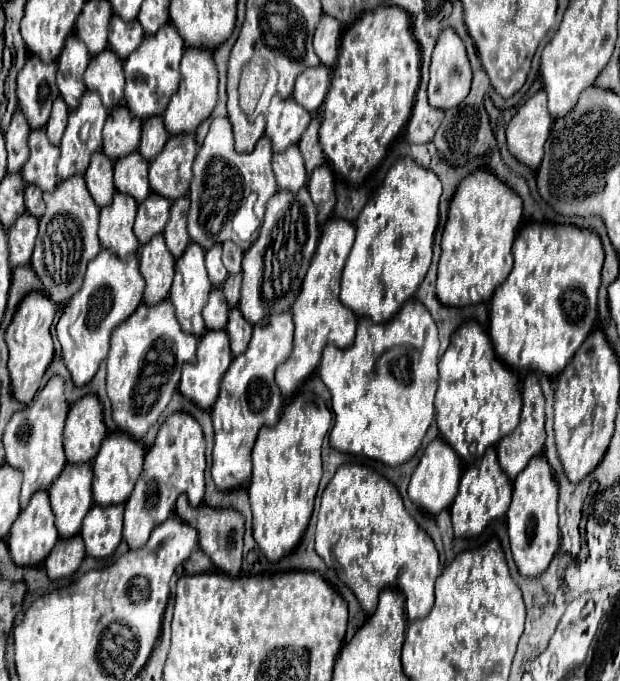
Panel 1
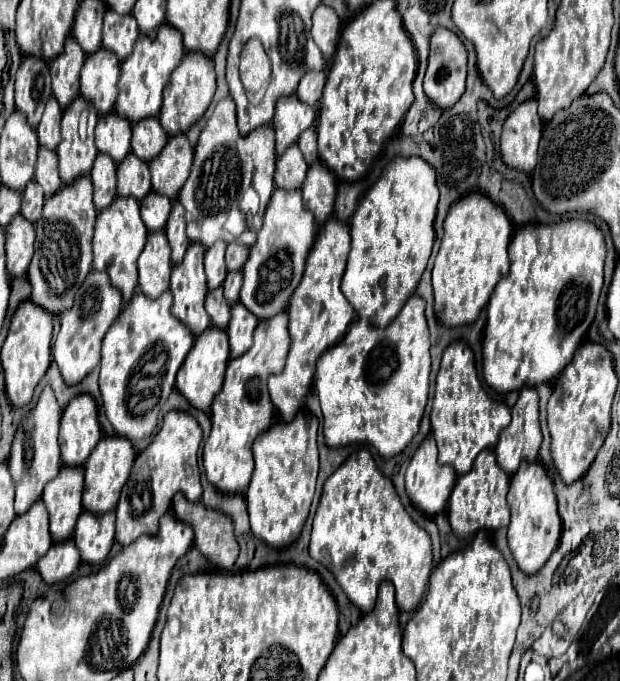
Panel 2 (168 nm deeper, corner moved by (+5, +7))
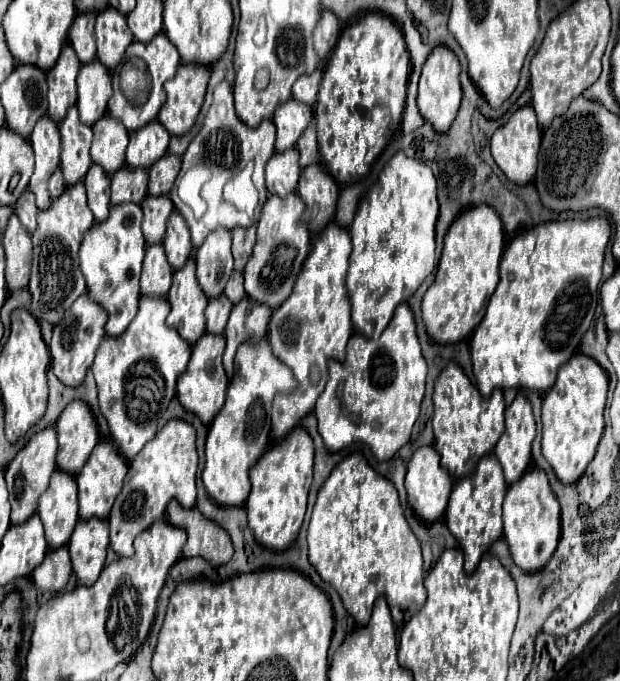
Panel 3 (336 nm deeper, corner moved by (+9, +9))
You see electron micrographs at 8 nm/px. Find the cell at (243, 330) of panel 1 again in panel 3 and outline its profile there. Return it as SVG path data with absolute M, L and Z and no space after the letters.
M242 299L234 305L224 337L226 337L226 353L224 353L224 369L228 375L234 371L234 355L242 341L246 339L262 339L268 331L270 321L270 307L262 307L252 299Z

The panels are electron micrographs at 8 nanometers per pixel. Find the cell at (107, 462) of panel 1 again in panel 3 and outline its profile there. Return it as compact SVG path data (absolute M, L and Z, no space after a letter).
M108 439L108 441L100 441L94 451L90 453L88 461L84 463L84 467L80 469L80 473L76 475L78 481L78 503L80 503L80 519L106 519L112 503L118 495L118 491L122 489L122 481L124 475L128 471L128 463L126 459L122 459L122 453L116 449L116 445Z

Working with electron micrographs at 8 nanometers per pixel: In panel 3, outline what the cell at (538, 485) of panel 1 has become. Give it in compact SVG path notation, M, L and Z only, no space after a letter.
M528 469L518 483L508 487L504 499L504 539L510 545L514 563L522 571L538 571L554 555L560 539L560 503L542 469Z

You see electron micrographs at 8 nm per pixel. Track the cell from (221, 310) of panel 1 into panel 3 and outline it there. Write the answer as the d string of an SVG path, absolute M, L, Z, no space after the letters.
M226 295L210 299L208 307L206 307L206 331L214 333L214 335L222 335L224 327L228 323L230 311L232 311L232 303L230 303L230 299L226 299Z

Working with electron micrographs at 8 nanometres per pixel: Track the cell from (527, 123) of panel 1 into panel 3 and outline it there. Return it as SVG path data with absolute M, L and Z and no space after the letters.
M530 105L520 107L506 125L498 127L492 135L490 141L490 149L492 149L492 157L496 161L496 165L502 169L502 173L514 181L514 183L528 183L532 181L534 173L536 173L536 165L538 165L538 149L540 149L540 127L534 115L534 109Z

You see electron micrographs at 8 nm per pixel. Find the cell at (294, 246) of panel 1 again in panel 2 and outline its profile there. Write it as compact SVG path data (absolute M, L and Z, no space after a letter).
M274 189L268 203L264 225L258 233L258 241L250 247L250 257L244 265L244 283L240 291L240 303L252 311L258 319L270 319L282 311L298 287L304 263L310 253L310 245L316 237L314 215L304 207L300 191Z

